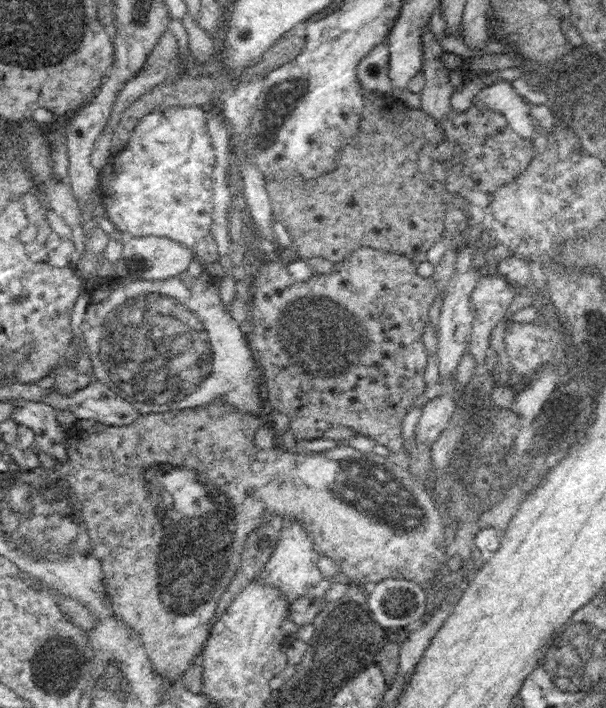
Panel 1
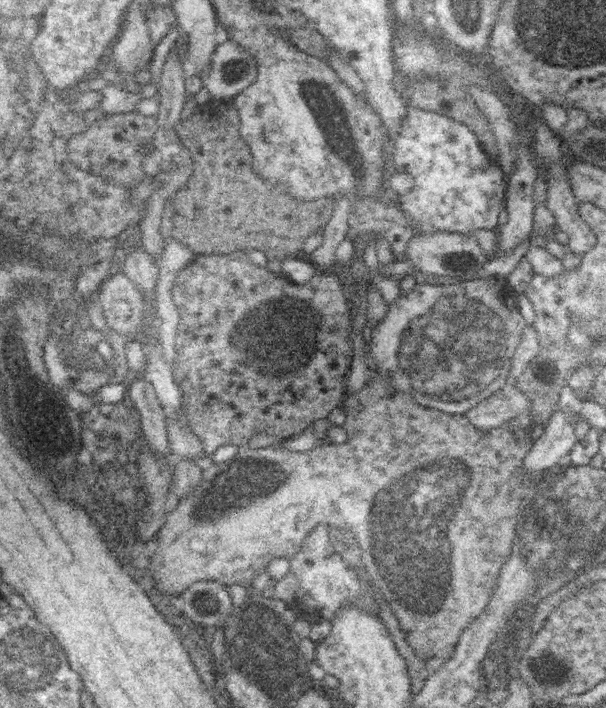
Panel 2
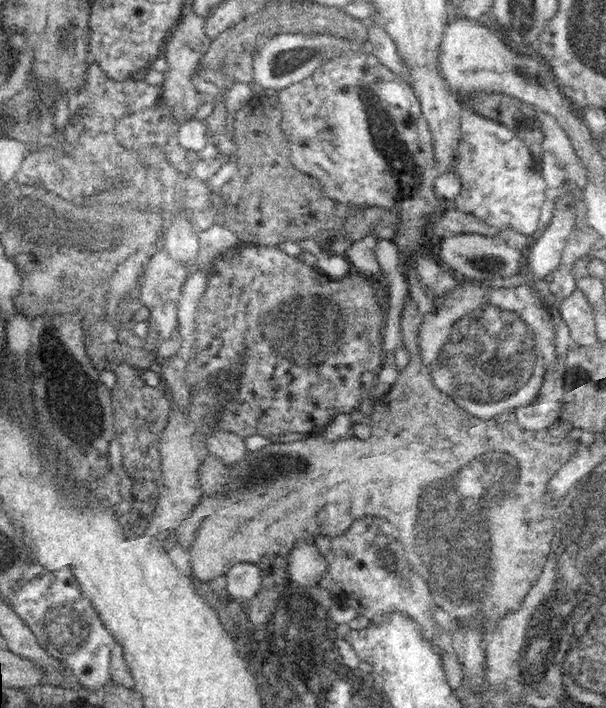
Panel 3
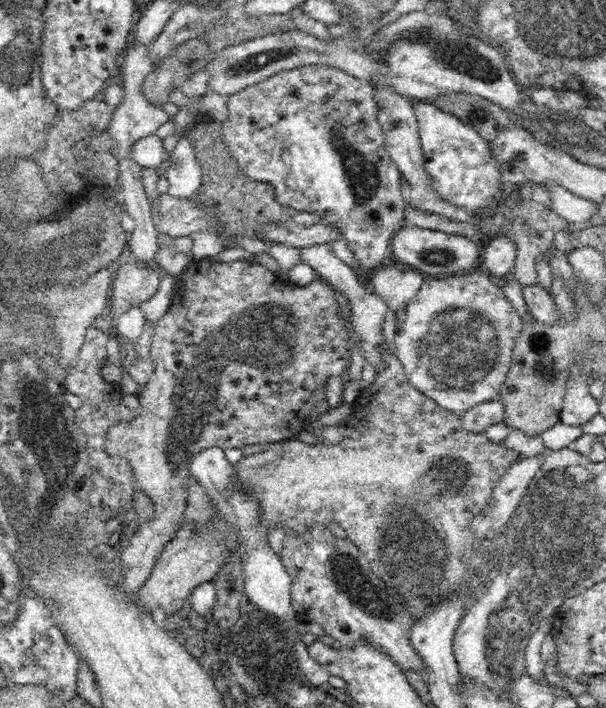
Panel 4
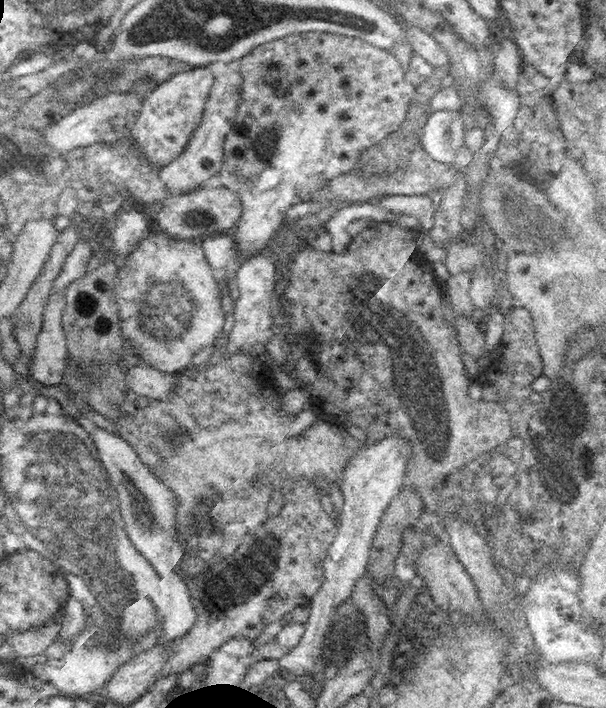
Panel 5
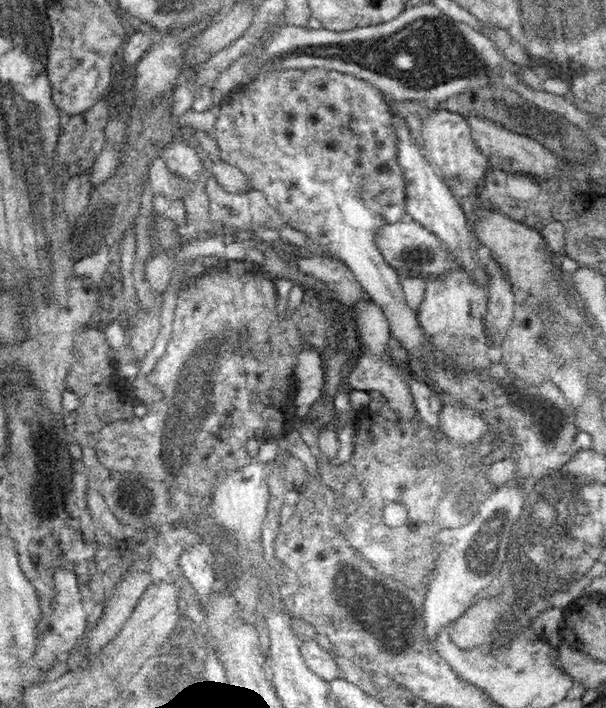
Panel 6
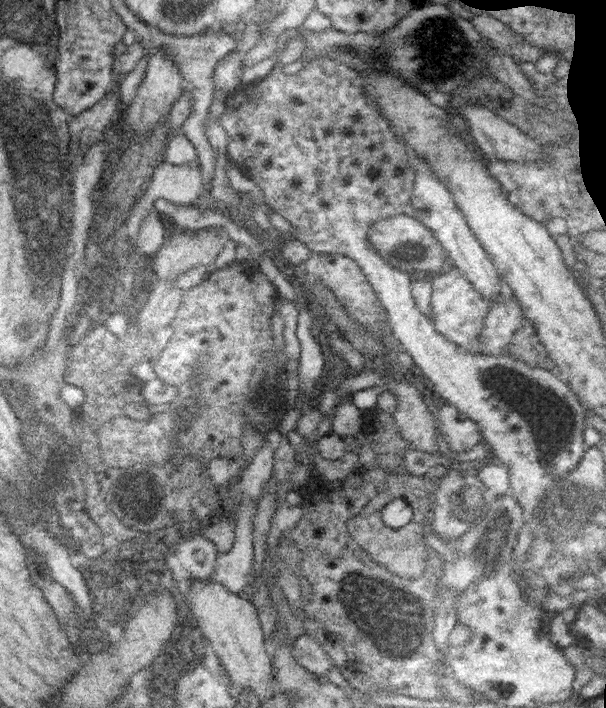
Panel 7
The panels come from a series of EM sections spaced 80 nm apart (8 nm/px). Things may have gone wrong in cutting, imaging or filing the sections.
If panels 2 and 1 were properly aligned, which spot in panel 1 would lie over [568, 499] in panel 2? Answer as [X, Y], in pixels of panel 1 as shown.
[37, 499]

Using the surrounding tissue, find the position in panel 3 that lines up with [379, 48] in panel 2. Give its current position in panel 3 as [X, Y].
[432, 49]

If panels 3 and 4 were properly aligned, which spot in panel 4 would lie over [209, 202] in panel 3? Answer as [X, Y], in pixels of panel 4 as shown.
[167, 215]

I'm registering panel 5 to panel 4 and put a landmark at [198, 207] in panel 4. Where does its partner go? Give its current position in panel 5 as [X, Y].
[429, 172]

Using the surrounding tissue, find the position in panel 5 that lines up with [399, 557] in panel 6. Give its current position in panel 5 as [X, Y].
[209, 537]

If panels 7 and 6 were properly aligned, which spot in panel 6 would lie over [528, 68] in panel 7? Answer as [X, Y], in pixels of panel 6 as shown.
[524, 69]

